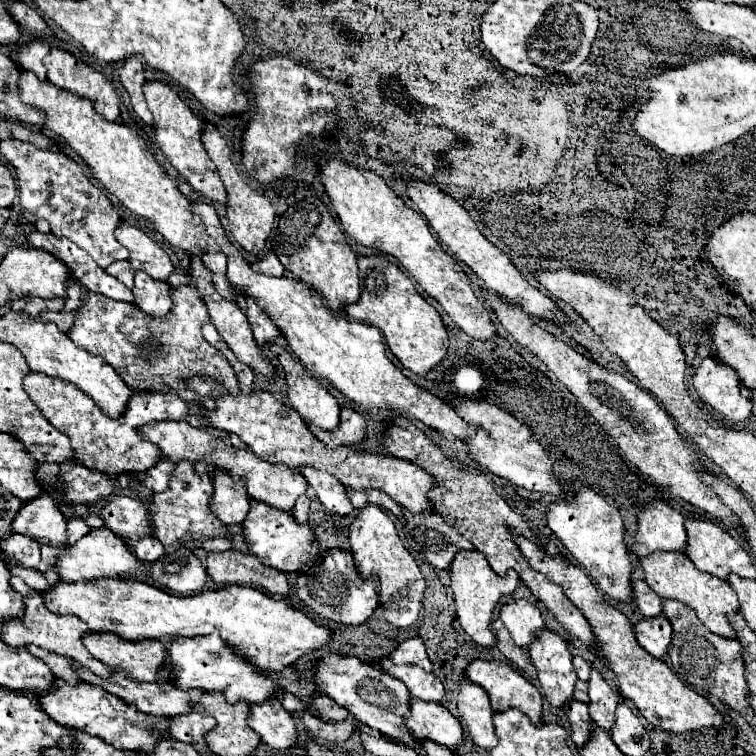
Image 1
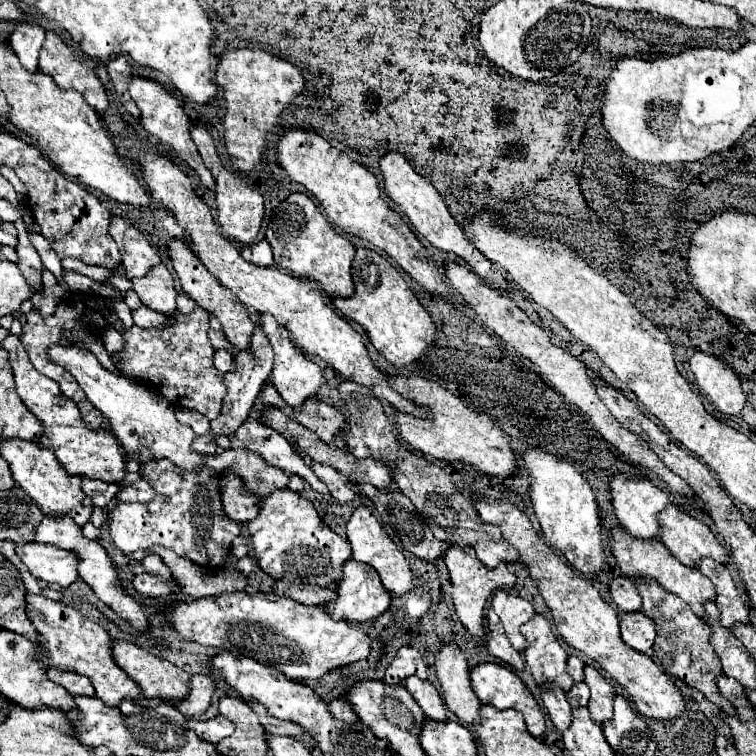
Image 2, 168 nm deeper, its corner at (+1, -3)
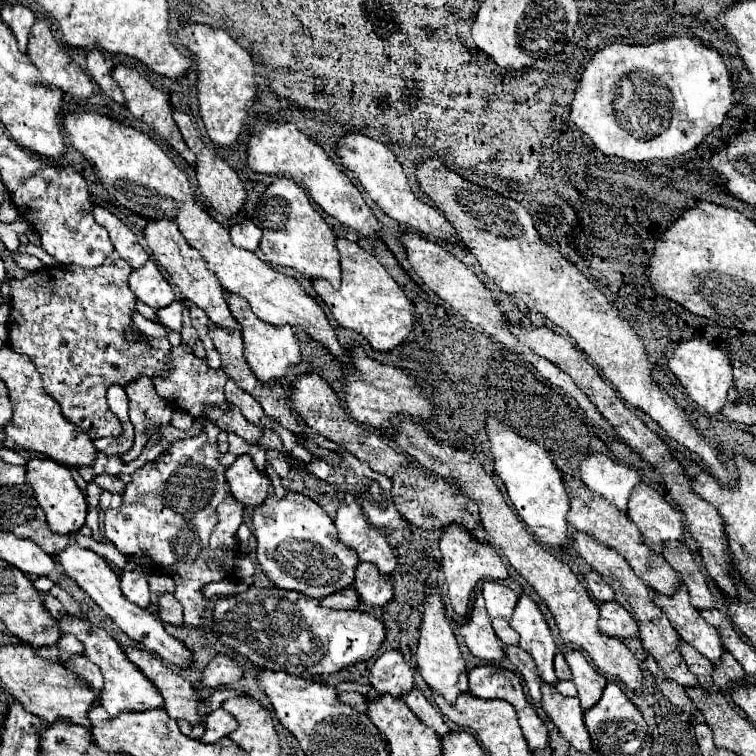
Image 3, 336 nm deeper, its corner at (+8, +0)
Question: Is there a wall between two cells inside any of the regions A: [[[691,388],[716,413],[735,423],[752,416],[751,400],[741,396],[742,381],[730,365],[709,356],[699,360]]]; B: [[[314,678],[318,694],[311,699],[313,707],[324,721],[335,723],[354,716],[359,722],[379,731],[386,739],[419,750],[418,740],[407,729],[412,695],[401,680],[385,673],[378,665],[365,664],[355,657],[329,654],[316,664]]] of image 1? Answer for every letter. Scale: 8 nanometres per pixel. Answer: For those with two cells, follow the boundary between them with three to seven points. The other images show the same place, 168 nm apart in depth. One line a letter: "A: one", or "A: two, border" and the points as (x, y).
A: one
B: two, border (318, 693), (328, 695), (350, 714)

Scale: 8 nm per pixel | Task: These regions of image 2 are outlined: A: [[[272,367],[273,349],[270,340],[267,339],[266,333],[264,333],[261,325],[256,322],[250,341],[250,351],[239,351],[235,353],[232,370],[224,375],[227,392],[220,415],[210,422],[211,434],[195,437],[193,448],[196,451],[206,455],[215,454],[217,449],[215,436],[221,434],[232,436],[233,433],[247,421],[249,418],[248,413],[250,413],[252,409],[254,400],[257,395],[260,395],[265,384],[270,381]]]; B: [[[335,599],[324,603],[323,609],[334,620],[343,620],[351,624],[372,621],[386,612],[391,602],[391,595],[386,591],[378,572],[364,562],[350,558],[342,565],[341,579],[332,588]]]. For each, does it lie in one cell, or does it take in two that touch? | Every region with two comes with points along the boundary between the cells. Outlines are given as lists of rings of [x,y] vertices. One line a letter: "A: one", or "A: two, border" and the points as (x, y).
A: one
B: one

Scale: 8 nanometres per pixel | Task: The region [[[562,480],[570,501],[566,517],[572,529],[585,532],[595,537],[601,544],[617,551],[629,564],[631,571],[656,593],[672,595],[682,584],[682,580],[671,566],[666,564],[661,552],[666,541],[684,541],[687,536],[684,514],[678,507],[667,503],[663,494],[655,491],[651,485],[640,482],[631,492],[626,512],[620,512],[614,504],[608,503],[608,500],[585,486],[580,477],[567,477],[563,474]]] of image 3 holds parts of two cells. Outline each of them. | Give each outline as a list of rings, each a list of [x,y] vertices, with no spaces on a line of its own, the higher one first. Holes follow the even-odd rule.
[[[563,474],[562,480],[570,501],[566,517],[572,529],[585,532],[585,534],[595,537],[601,544],[617,551],[629,564],[631,571],[635,572],[636,576],[639,576],[656,593],[666,596],[672,595],[682,584],[681,577],[677,576],[669,564],[666,564],[666,560],[661,554],[656,554],[645,546],[641,532],[638,532],[638,528],[632,520],[627,519],[627,513],[620,512],[614,504],[608,503],[608,500],[602,498],[601,495],[592,492],[580,480],[580,477],[567,477]]]
[[[644,482],[635,485],[626,513],[641,532],[645,546],[656,554],[661,554],[666,541],[684,541],[687,536],[684,514]]]

